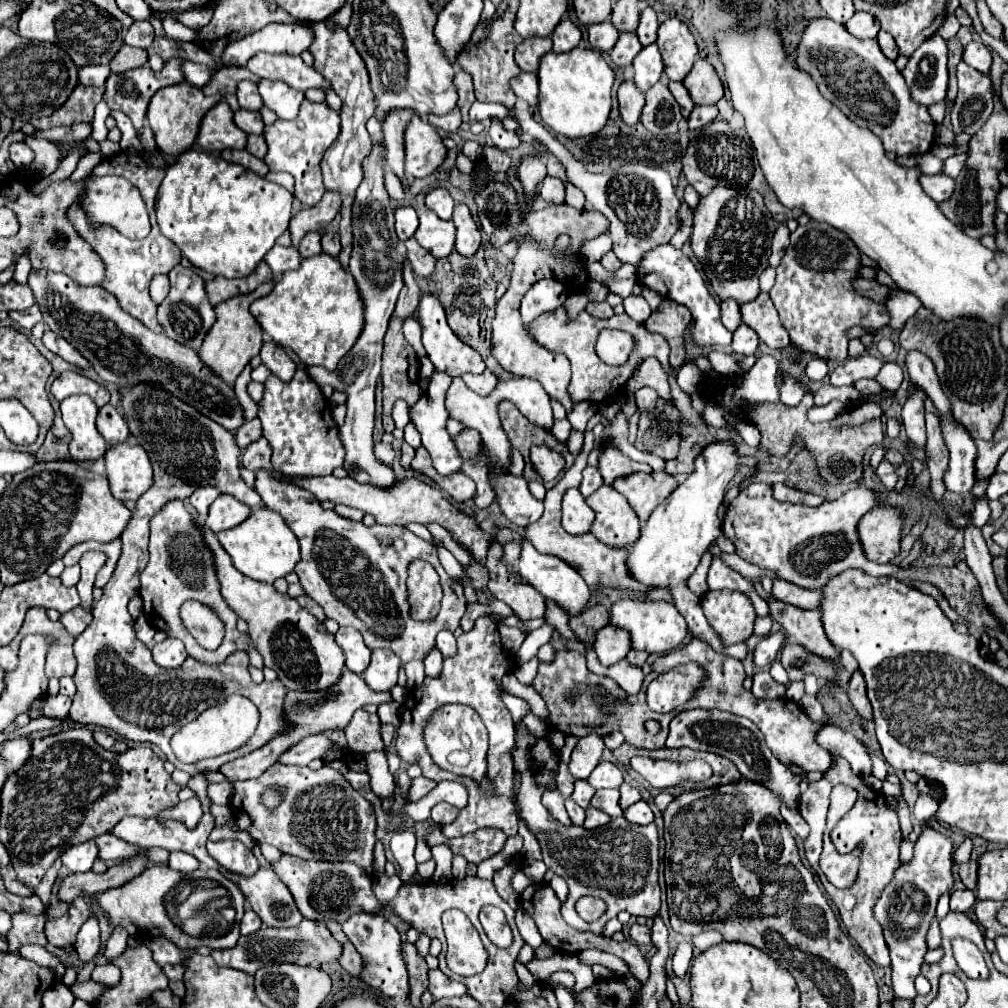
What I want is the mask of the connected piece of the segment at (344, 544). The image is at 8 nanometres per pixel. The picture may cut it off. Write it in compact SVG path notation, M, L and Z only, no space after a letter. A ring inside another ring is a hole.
M268 472L256 474L256 492L270 510L276 510L286 520L300 542L302 560L294 572L300 576L306 594L322 606L328 618L340 626L356 628L370 650L390 648L402 662L424 660L434 648L434 638L440 630L454 632L460 626L466 610L464 586L444 572L432 542L418 538L404 526L364 526L362 522L346 520L334 510L324 510L310 492L296 488L296 484L280 482ZM416 558L436 568L444 588L442 610L430 622L416 622L408 616L406 570Z

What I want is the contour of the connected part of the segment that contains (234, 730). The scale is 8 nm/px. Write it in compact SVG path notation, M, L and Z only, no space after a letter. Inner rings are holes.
M230 696L228 700L220 702L218 706L202 712L196 722L186 724L172 738L172 750L178 756L178 760L182 762L198 762L204 758L214 758L214 756L232 752L238 746L242 746L248 740L248 736L252 736L252 732L256 730L256 724L258 724L256 706L248 698Z

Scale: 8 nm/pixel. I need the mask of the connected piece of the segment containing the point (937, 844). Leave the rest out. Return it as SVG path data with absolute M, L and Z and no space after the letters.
M924 824L924 830L920 838L914 844L914 858L910 864L902 864L900 870L896 870L896 876L888 888L884 888L880 900L876 902L874 916L880 920L884 928L884 938L890 948L892 958L892 988L894 998L914 1000L916 988L914 978L920 974L920 964L924 962L926 954L926 932L930 926L930 920L934 918L936 902L938 898L952 890L954 878L952 878L952 840L932 830L928 824Z

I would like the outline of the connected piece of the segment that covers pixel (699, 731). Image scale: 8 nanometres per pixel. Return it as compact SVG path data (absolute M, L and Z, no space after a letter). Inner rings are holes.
M686 710L680 712L670 722L670 732L666 738L666 748L692 748L692 750L706 750L720 754L728 760L732 760L740 774L748 780L760 780L766 788L776 792L778 798L782 798L790 808L796 808L800 798L800 776L796 776L786 764L782 764L766 746L762 732L758 726L742 716L734 716L724 710Z

